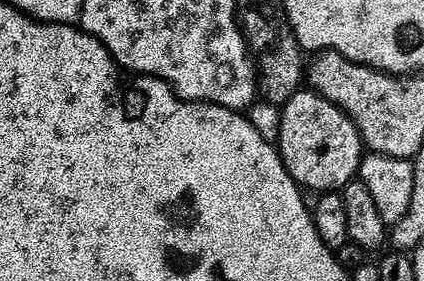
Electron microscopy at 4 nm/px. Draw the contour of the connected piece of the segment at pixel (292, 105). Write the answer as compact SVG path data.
M300 88L296 94L289 96L287 102L283 103L277 149L294 182L298 182L300 187L316 192L335 192L352 181L358 175L359 159L365 153L363 139L359 137L359 129L352 124L349 115L341 108L337 108L337 104L325 100L310 88Z

